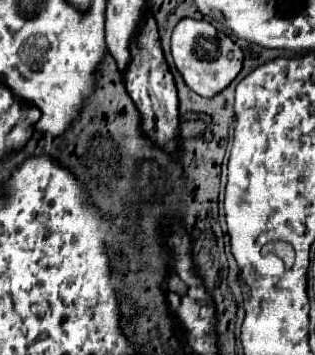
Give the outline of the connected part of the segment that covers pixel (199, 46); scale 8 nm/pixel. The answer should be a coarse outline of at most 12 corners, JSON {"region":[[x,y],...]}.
{"region":[[176,24],[172,56],[204,98],[238,76],[240,46],[212,24]]}

